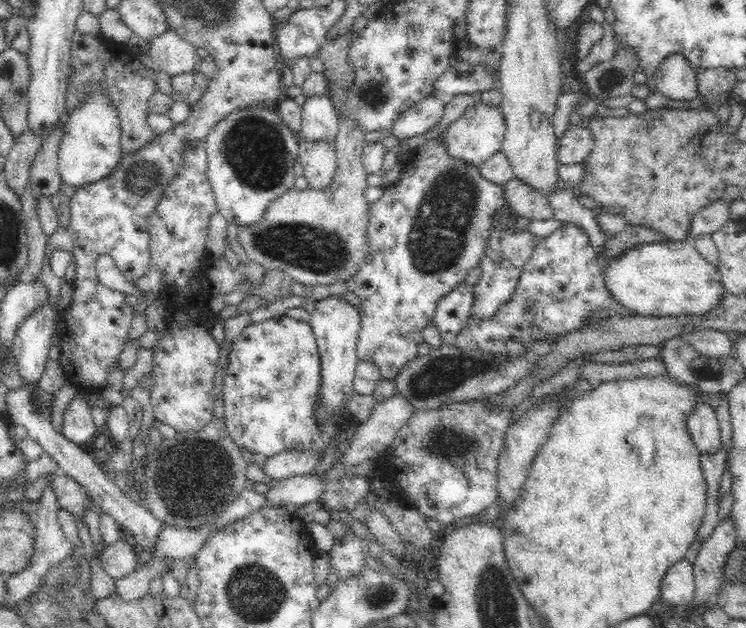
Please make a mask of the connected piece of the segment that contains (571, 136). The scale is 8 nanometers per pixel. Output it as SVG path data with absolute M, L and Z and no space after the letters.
M569 122L562 138L558 140L557 160L562 164L583 164L593 146L592 133Z

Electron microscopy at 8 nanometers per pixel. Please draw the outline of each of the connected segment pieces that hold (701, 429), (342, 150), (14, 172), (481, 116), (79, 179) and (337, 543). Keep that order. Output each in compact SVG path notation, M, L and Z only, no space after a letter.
M702 400L687 418L687 427L702 456L718 454L722 450L723 443L720 440L720 427L716 413Z
M334 106L338 111L339 122L338 122L338 132L337 137L335 138L335 151L336 151L336 160L337 160L337 169L335 175L333 176L333 181L330 187L325 191L320 191L318 189L306 188L304 190L296 189L295 187L290 188L286 192L272 200L268 204L268 208L264 208L264 214L260 216L260 220L252 222L252 224L242 224L238 228L236 234L236 241L238 245L244 250L248 259L256 264L260 264L264 269L278 269L284 272L287 272L295 282L300 282L304 285L330 285L338 281L346 281L356 270L360 264L364 264L364 254L366 254L366 242L368 242L368 235L366 235L366 228L368 228L368 218L369 218L369 204L364 197L364 188L367 187L366 178L367 174L364 170L364 165L361 163L361 154L365 146L365 132L356 125L356 121L348 119L348 117L340 113L338 107Z
M26 128L21 137L15 140L9 154L5 157L5 167L2 172L4 181L18 195L18 199L29 183L29 170L41 144L42 137L34 135L34 131Z
M479 101L472 108L466 109L454 124L450 124L448 133L444 135L444 149L452 159L478 167L488 160L488 157L501 150L504 131L505 121L501 109L492 108Z
M94 85L87 101L67 118L62 127L62 138L57 152L58 174L61 183L76 189L108 176L116 168L123 154L119 143L120 124L116 109L108 103L102 87Z
M350 529L334 538L332 548L327 550L330 555L328 574L334 573L338 581L345 581L351 576L359 577L367 565L364 550L360 538Z

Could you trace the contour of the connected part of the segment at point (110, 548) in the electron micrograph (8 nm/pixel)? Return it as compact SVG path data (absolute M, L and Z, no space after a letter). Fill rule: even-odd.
M121 538L106 545L98 557L106 574L116 581L131 575L138 566L132 546Z

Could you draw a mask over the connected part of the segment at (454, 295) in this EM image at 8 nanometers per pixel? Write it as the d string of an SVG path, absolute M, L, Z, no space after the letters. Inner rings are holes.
M463 281L438 300L430 324L438 329L442 345L453 345L456 335L471 316L472 300L474 300L472 290L472 286Z

